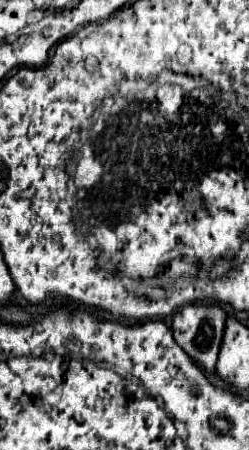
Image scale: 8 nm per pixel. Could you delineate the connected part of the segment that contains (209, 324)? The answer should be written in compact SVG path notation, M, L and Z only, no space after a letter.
M188 304L172 318L172 334L178 346L188 352L206 372L216 366L222 334L226 326L226 312L218 306Z

